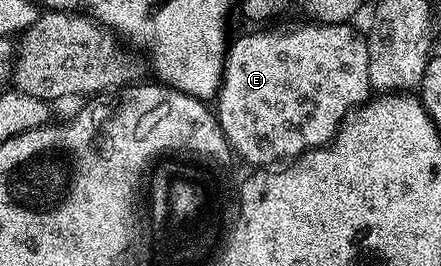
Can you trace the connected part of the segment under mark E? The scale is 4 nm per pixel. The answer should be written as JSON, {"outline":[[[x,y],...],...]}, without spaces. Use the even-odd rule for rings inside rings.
{"outline":[[[303,22],[297,28],[272,28],[269,32],[264,30],[252,30],[245,36],[240,36],[231,41],[228,47],[228,55],[224,58],[224,78],[220,82],[220,90],[214,97],[214,115],[220,121],[220,129],[228,140],[229,149],[236,152],[248,164],[256,164],[257,169],[264,170],[269,166],[279,165],[281,162],[291,162],[297,156],[303,156],[309,148],[322,148],[331,144],[336,137],[336,132],[341,124],[348,119],[350,113],[359,108],[361,104],[369,99],[370,89],[370,62],[368,61],[368,42],[363,31],[351,28],[351,23],[322,24],[319,22]]]}

